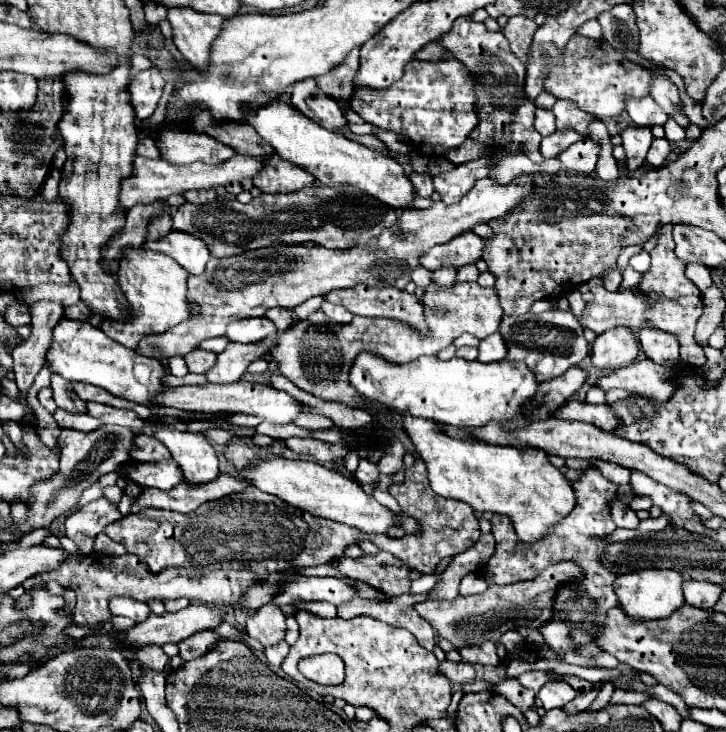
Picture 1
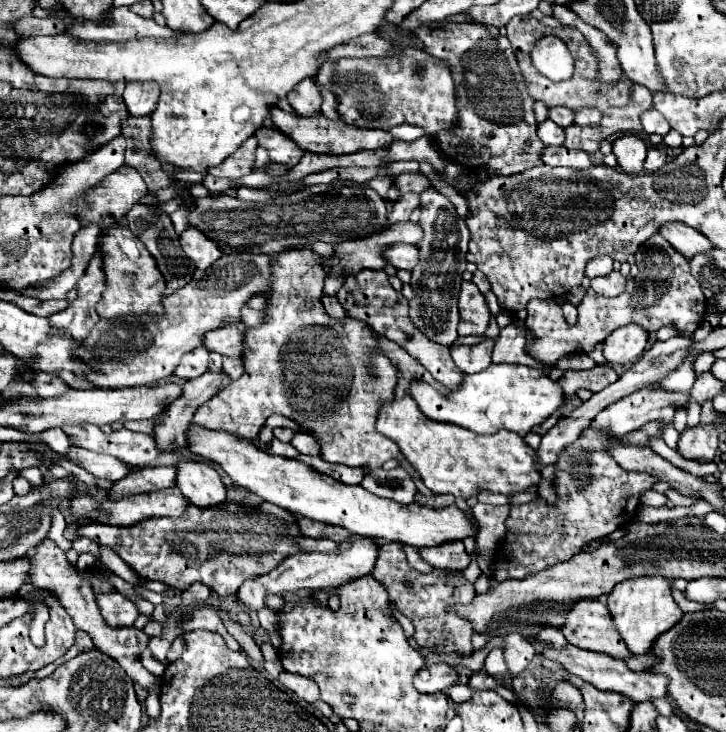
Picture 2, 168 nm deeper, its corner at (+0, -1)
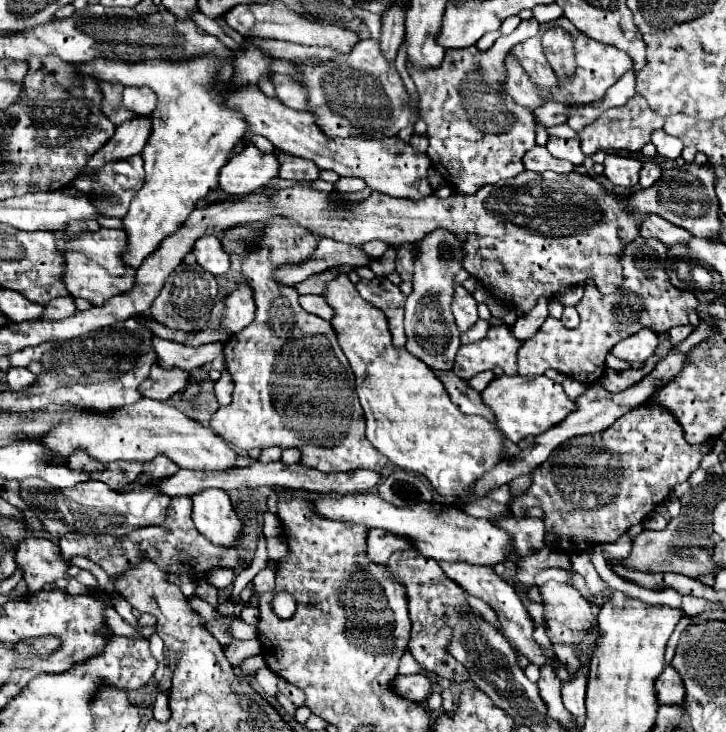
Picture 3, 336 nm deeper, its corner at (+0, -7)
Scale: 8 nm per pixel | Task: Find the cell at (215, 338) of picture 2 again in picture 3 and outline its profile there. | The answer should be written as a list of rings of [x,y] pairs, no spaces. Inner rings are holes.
[[[155,337],[151,345],[157,355],[157,365],[165,369],[183,369],[187,373],[193,371],[195,367],[201,367],[203,363],[211,363],[217,355],[223,353],[223,343],[189,347],[189,345],[179,345],[179,343]]]

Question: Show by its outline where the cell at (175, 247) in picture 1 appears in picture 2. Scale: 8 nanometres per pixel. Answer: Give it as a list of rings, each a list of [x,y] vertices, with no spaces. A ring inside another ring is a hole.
[[[195,227],[185,229],[179,237],[179,243],[181,243],[185,255],[195,263],[197,269],[207,269],[209,265],[213,265],[221,257],[219,247],[213,241],[209,241]]]

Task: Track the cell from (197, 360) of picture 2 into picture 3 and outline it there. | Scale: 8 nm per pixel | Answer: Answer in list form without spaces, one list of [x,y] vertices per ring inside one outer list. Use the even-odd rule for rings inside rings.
[[[159,365],[151,367],[149,377],[141,385],[143,397],[151,397],[155,401],[169,401],[175,393],[189,385],[189,373],[181,369],[163,369]]]

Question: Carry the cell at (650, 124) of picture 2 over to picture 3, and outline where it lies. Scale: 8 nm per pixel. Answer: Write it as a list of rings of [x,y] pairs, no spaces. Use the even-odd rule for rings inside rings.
[[[663,129],[653,131],[651,141],[653,141],[653,145],[657,147],[657,153],[659,153],[661,157],[677,159],[677,157],[681,157],[681,153],[683,153],[683,141],[679,141],[677,137],[667,135]]]

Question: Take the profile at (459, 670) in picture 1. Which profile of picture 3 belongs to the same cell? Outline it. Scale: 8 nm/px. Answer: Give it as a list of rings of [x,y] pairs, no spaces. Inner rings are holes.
[[[397,675],[395,677],[395,685],[391,685],[395,689],[395,693],[399,693],[401,697],[407,697],[415,703],[423,703],[427,699],[427,695],[431,693],[431,681],[423,675]]]

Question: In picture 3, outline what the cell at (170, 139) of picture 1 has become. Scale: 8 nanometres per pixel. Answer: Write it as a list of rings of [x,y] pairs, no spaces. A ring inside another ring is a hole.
[[[247,145],[219,173],[219,187],[227,195],[249,195],[265,187],[279,175],[279,161],[273,153],[261,153],[255,145]]]

